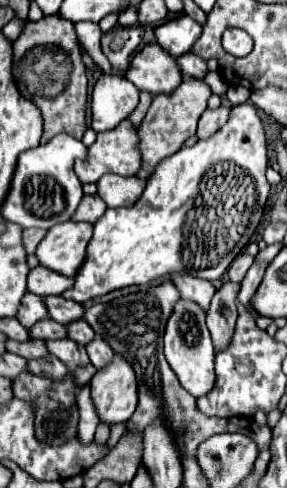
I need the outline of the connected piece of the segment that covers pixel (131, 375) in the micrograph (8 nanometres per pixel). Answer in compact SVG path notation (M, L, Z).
M115 355L107 367L93 375L91 397L103 423L115 425L129 421L137 407L137 375L133 365L121 355Z

